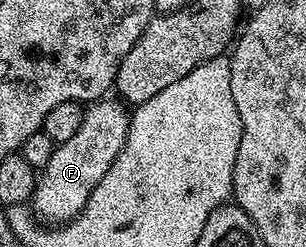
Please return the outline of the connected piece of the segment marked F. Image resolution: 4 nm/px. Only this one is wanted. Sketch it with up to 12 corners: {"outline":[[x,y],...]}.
{"outline":[[107,95],[40,171],[32,209],[71,221],[124,147],[130,113]]}

